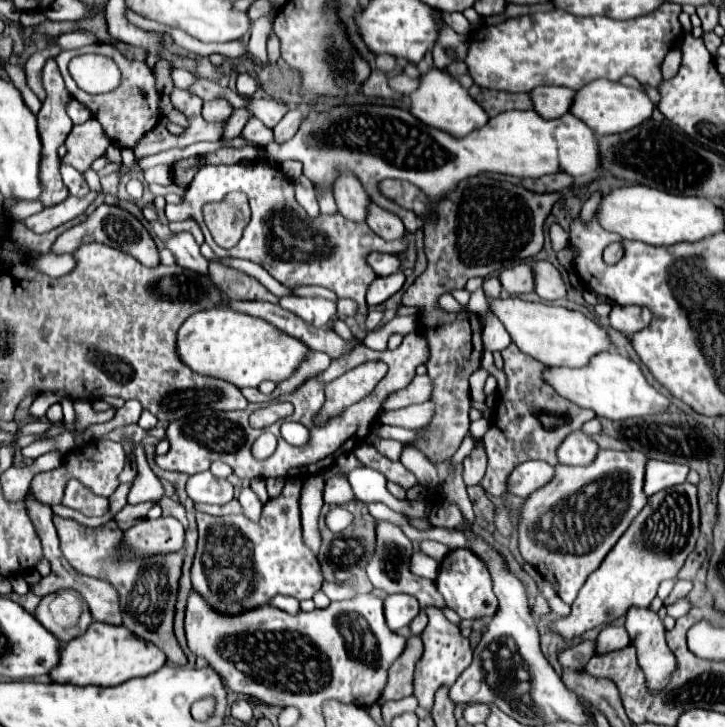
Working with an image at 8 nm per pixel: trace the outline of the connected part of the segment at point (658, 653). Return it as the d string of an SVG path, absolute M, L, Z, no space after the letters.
M630 609L626 613L626 631L630 643L636 647L638 665L646 673L648 687L658 691L666 685L668 675L676 667L674 653L664 639L664 625L660 617L650 609Z

